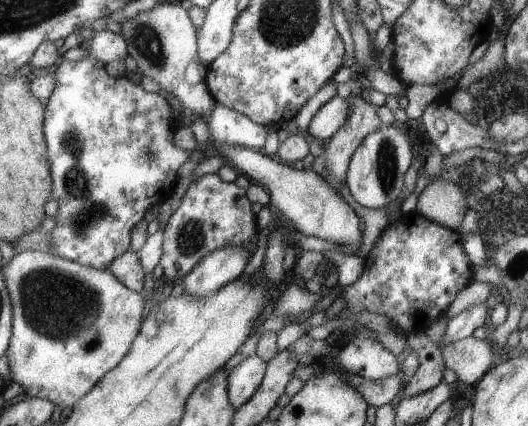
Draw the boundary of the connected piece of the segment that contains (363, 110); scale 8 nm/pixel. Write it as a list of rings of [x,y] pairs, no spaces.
[[[356,80],[348,81],[346,88],[338,88],[338,96],[342,97],[349,104],[349,115],[346,122],[332,135],[332,138],[322,144],[326,150],[325,163],[328,168],[328,176],[326,179],[329,185],[332,185],[338,192],[337,186],[342,186],[345,183],[346,171],[354,152],[366,136],[374,131],[377,131],[384,123],[376,113],[378,108],[372,103],[368,103],[363,97],[364,86]]]

